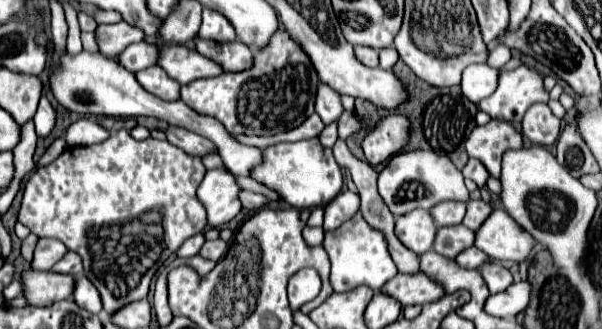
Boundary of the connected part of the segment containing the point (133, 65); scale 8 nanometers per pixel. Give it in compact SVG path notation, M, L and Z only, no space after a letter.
M147 42L131 44L131 46L127 46L127 50L123 50L119 54L119 64L123 68L127 68L129 72L145 70L147 66L155 66L157 62L159 62L159 48L155 44L147 44Z

